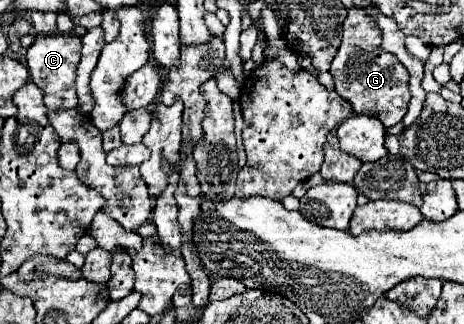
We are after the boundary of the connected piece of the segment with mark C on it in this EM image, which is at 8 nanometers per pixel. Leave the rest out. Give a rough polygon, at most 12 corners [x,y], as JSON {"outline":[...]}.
{"outline":[[37,37],[25,55],[51,111],[77,107],[81,37]]}

